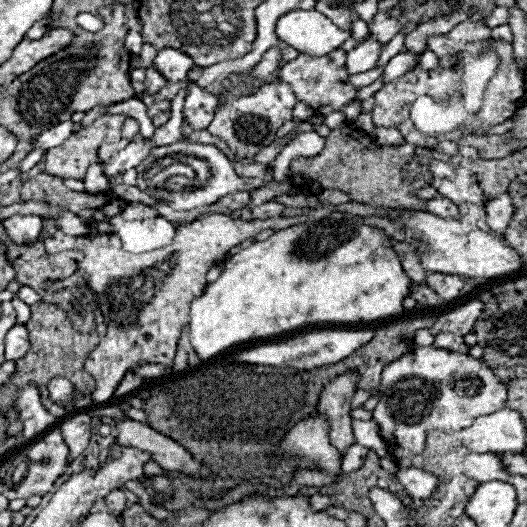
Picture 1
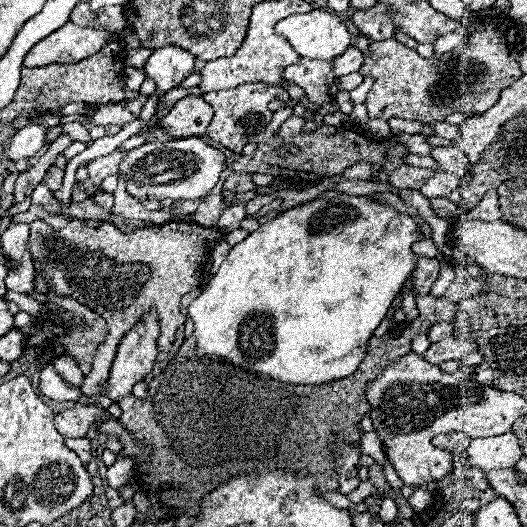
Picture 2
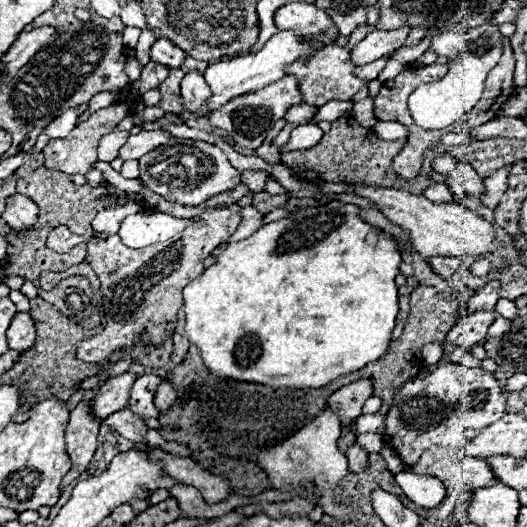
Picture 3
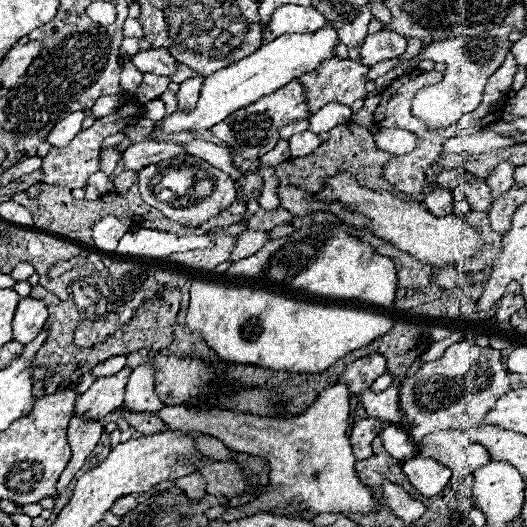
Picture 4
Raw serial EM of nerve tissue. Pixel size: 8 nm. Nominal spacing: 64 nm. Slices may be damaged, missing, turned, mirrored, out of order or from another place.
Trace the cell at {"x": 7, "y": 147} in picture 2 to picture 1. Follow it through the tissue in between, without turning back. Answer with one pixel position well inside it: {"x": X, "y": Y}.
{"x": 58, "y": 136}

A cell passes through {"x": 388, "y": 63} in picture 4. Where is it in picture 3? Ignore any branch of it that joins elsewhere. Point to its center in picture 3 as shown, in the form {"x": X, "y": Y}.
{"x": 370, "y": 71}

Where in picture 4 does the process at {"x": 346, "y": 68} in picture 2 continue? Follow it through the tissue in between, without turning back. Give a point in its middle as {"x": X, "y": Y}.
{"x": 383, "y": 46}

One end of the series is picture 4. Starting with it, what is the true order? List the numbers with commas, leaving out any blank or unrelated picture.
4, 3, 1, 2

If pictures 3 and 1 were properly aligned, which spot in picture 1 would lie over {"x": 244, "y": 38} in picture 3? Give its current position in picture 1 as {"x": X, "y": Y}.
{"x": 246, "y": 43}

